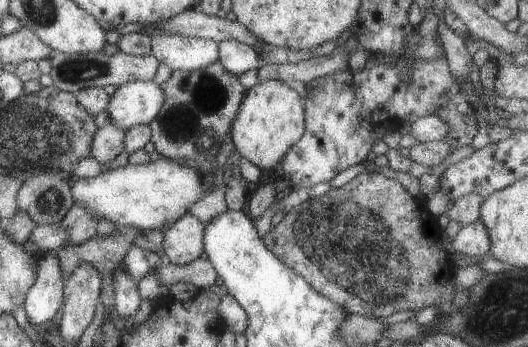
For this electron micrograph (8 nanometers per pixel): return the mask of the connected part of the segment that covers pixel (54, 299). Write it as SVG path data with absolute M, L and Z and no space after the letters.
M44 253L37 256L34 284L25 294L24 312L29 324L50 320L63 303L65 281L59 269L57 255Z

